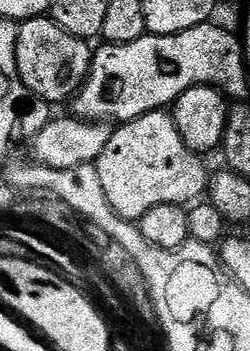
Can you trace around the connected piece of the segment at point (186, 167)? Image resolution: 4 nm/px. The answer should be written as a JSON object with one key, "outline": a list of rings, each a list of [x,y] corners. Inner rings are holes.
{"outline":[[[161,110],[121,123],[113,131],[110,142],[106,142],[106,150],[102,150],[95,166],[110,206],[124,220],[138,222],[154,206],[188,206],[196,202],[191,200],[203,197],[208,191],[210,172],[200,160],[203,159],[182,142],[182,134],[178,134],[171,115]]]}

